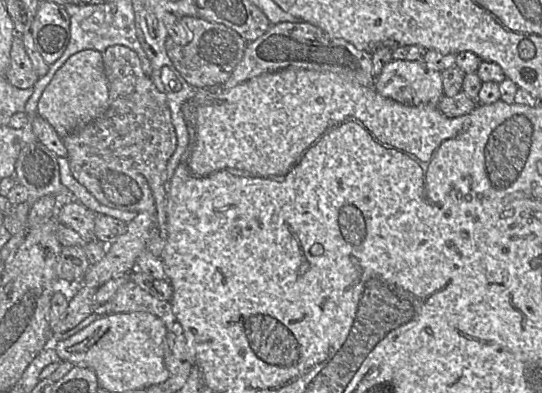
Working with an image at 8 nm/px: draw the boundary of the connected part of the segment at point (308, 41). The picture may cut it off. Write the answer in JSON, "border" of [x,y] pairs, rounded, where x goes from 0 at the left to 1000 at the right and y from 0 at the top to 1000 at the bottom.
{"border":[[[518,56],[506,61],[474,99],[458,107],[443,158],[426,193],[410,214],[411,229],[450,211],[489,186],[542,173],[605,181],[649,204],[673,221],[690,221],[685,137],[661,127],[631,97],[618,97],[601,79],[565,56]]]}

